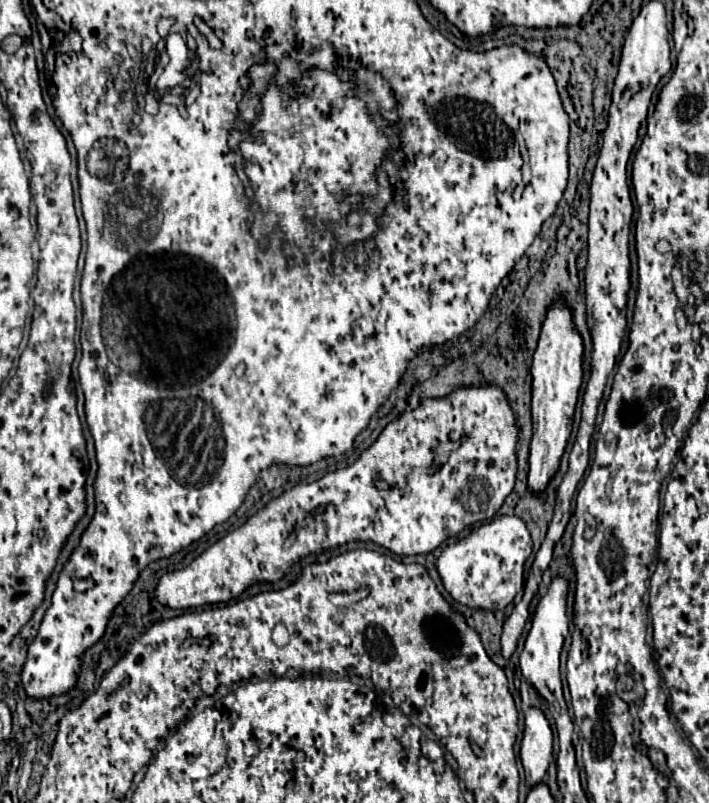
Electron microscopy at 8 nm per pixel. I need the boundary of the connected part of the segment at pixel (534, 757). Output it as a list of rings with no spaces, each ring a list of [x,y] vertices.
[[[529,707],[525,711],[525,731],[521,741],[521,761],[525,767],[527,787],[537,785],[549,769],[553,757],[551,723],[541,709]]]

